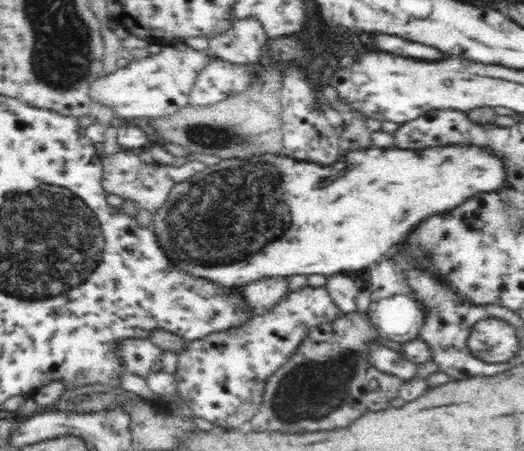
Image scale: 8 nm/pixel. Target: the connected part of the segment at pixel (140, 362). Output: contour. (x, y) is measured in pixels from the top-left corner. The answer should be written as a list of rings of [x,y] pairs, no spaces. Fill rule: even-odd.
[[[148,338],[118,341],[114,350],[118,352],[120,362],[124,364],[126,371],[143,378],[152,372],[152,365],[160,361],[160,355],[163,352]]]

